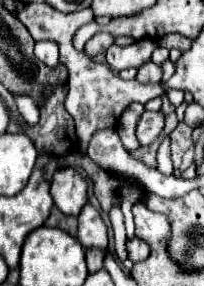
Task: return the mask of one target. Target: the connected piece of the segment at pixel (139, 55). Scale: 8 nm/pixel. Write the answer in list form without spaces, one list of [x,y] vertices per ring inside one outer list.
[[[137,40],[131,46],[109,46],[107,50],[107,64],[113,70],[125,70],[125,68],[139,68],[143,62],[151,60],[153,50],[157,48],[157,44],[153,40]]]

